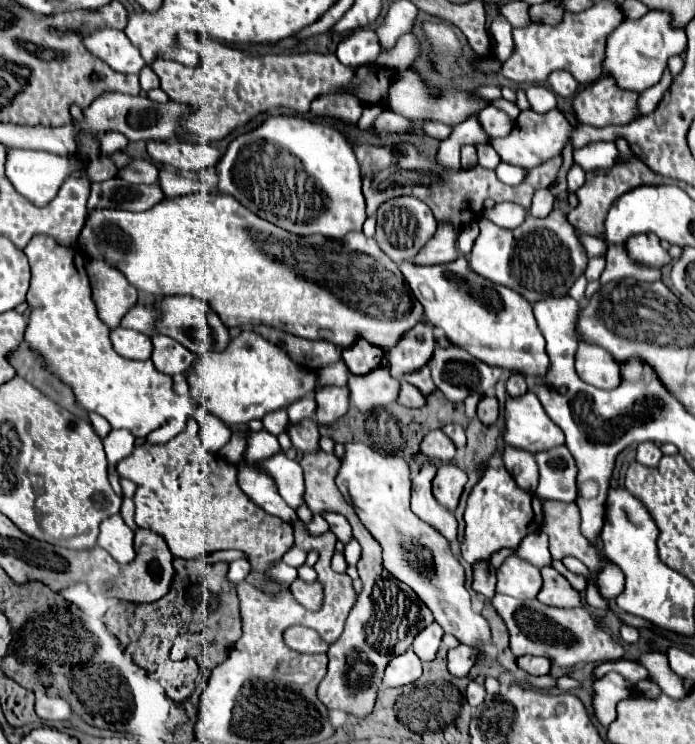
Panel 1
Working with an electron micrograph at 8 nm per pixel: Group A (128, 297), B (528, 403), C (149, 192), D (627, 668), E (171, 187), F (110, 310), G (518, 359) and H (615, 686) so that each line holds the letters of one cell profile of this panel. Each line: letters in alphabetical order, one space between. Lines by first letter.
A F
B
C
D
E
G
H

